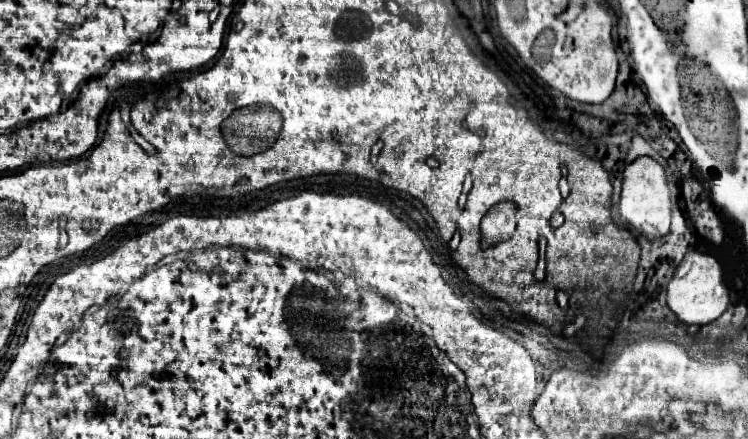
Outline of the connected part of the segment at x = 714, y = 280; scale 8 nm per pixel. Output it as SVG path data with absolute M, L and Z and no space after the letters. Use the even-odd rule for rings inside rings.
M690 251L678 265L668 285L668 305L676 317L688 325L706 325L718 319L730 303L730 293L724 283L724 271L716 257L700 251Z

